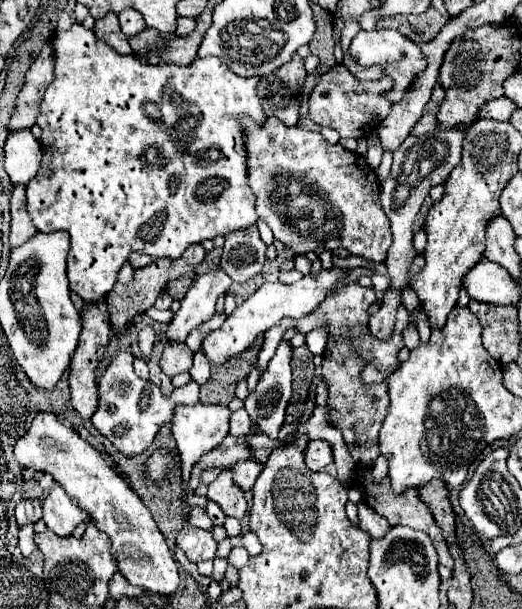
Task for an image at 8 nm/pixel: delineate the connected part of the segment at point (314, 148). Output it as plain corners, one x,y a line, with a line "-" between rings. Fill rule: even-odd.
268,117
264,125
250,123
244,119
246,127
246,149
248,149
248,185
256,195
258,217
268,223
274,231
274,239
280,239
294,253
308,253
314,247
324,247
328,251
348,249
352,255
384,263
386,251
390,249
390,221
380,205
380,183
374,169
360,153
344,149
340,143
330,145
320,133
304,131
300,127
286,127
274,117

